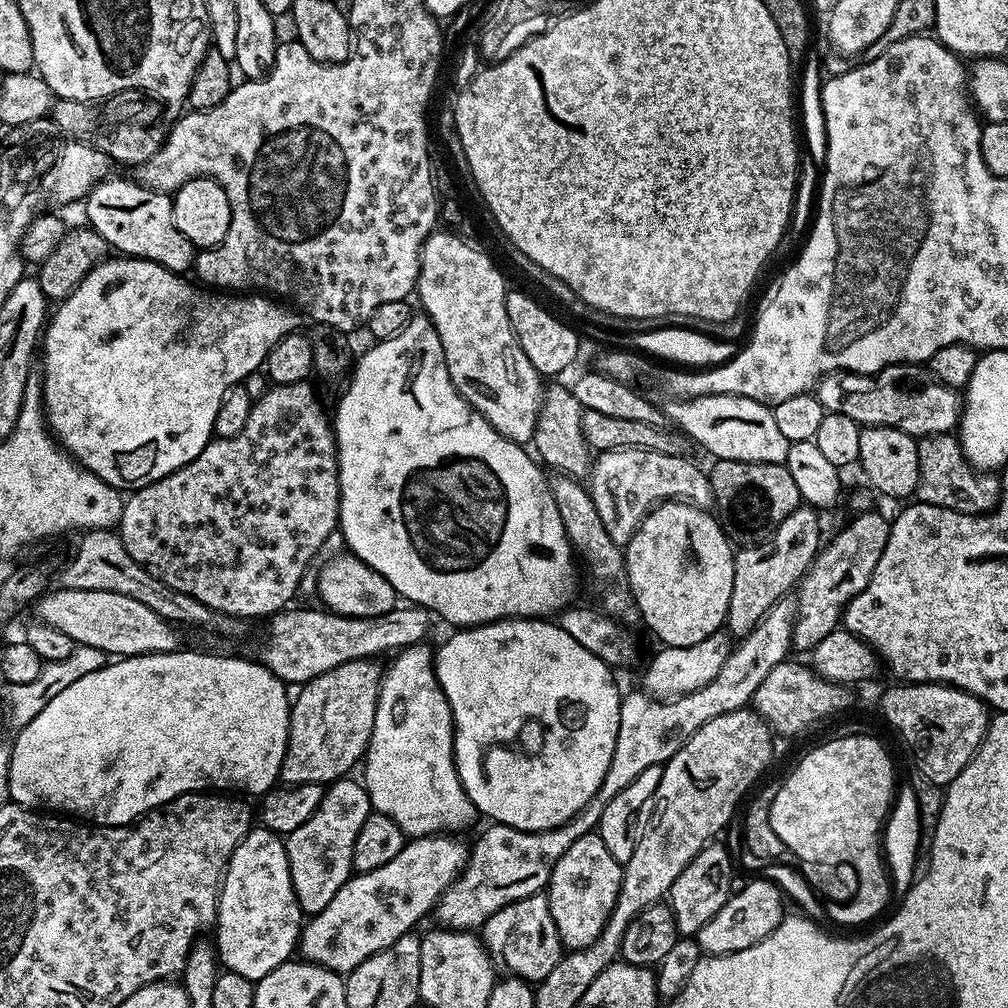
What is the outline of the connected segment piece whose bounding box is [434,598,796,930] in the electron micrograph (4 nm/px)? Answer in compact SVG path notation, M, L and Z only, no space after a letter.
M785 598L779 600L762 617L758 622L758 626L754 626L754 630L749 636L743 637L731 649L725 665L722 666L721 672L718 673L717 677L711 679L700 690L694 690L693 693L688 693L676 699L657 699L654 695L649 695L644 690L632 692L629 696L627 693L620 701L620 725L618 726L618 738L614 742L614 754L610 762L610 770L606 770L606 778L602 782L598 794L594 794L594 798L590 798L590 802L583 810L573 820L561 826L561 828L551 828L545 832L523 832L505 824L489 823L487 825L489 828L477 838L476 845L474 843L471 845L468 862L460 871L460 875L440 895L440 901L434 909L435 923L441 928L476 930L483 926L498 910L502 910L530 894L547 889L548 880L552 876L552 871L558 862L558 858L562 858L562 854L566 854L566 850L570 850L570 846L574 846L574 842L578 842L578 838L595 833L599 829L602 810L606 810L610 798L614 798L614 794L618 794L618 790L626 790L626 786L630 786L630 782L634 782L634 778L638 778L638 774L642 774L642 770L646 770L646 766L654 766L655 764L663 766L667 764L669 758L698 729L706 726L706 722L710 722L710 718L718 718L718 714L730 714L734 710L747 708L751 705L754 694L758 690L758 686L762 686L762 681L765 680L766 674L770 674L770 670L774 670L774 666L783 664L785 660L789 659L790 649L792 648L792 622L795 619L795 599Z

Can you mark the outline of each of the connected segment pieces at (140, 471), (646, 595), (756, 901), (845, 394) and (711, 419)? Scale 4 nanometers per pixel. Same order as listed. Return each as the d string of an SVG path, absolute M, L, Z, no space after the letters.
M123 254L115 258L117 260L105 258L98 266L94 266L94 270L90 270L90 274L82 278L74 294L70 294L55 305L47 321L42 333L44 414L52 435L83 468L98 474L98 478L102 478L110 486L121 490L135 490L146 484L153 484L163 476L169 476L174 470L189 464L194 458L198 458L198 454L202 454L209 440L213 439L214 417L218 415L218 406L222 406L222 394L226 394L226 390L230 390L236 384L243 384L245 378L252 372L261 371L268 352L282 337L297 331L298 324L297 313L291 307L267 295L229 294L224 290L205 290L199 283L191 279L188 281L187 275L171 272L169 268L153 260L139 260L136 256Z
M666 500L657 504L649 512L648 517L636 528L636 532L624 548L624 561L626 562L626 574L628 575L627 582L633 598L636 599L636 605L640 611L640 620L661 640L659 642L661 645L670 647L694 646L696 642L710 638L712 634L721 631L725 627L728 618L728 607L730 606L730 590L734 590L734 562L736 561L734 547L732 548L731 542L728 541L727 534L729 535L722 527L721 521L711 511L697 508L695 504L683 500Z
M765 878L752 880L745 888L737 887L733 891L726 906L722 906L722 910L718 910L718 914L714 914L714 918L710 918L710 922L706 922L702 930L698 930L695 943L700 943L699 951L709 956L725 956L738 950L746 950L762 942L762 938L770 935L784 921L784 904L786 897L778 885Z
M892 364L880 372L831 372L816 383L814 394L825 413L841 412L861 426L894 427L921 438L951 433L962 420L962 396L929 372L924 364Z
M714 394L669 401L664 406L665 417L670 422L672 420L685 437L702 446L713 459L782 464L789 453L791 441L783 437L782 430L775 424L772 408L756 399Z

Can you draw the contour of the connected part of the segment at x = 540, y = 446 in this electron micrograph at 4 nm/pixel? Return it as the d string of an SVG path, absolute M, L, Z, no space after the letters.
M552 382L545 387L544 401L540 407L538 422L536 423L536 432L532 436L531 443L533 445L536 444L537 453L535 452L535 455L539 457L539 459L543 461L543 463L547 465L549 469L551 469L550 467L554 468L552 470L555 473L558 473L562 476L575 476L577 478L584 478L587 477L591 471L592 461L591 448L586 442L586 438L582 434L582 414L584 413L584 407L578 402L578 398L574 398L571 387L569 387L567 383L556 383L560 382Z

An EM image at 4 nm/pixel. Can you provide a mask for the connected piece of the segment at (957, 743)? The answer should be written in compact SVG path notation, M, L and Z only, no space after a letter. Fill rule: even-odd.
M911 682L893 683L893 688L884 688L878 700L888 700L888 712L883 716L887 723L892 723L900 731L900 736L912 747L916 755L919 775L930 782L947 786L972 760L973 754L980 749L984 736L988 733L990 709L984 701L966 690L956 688L952 684L914 684Z

